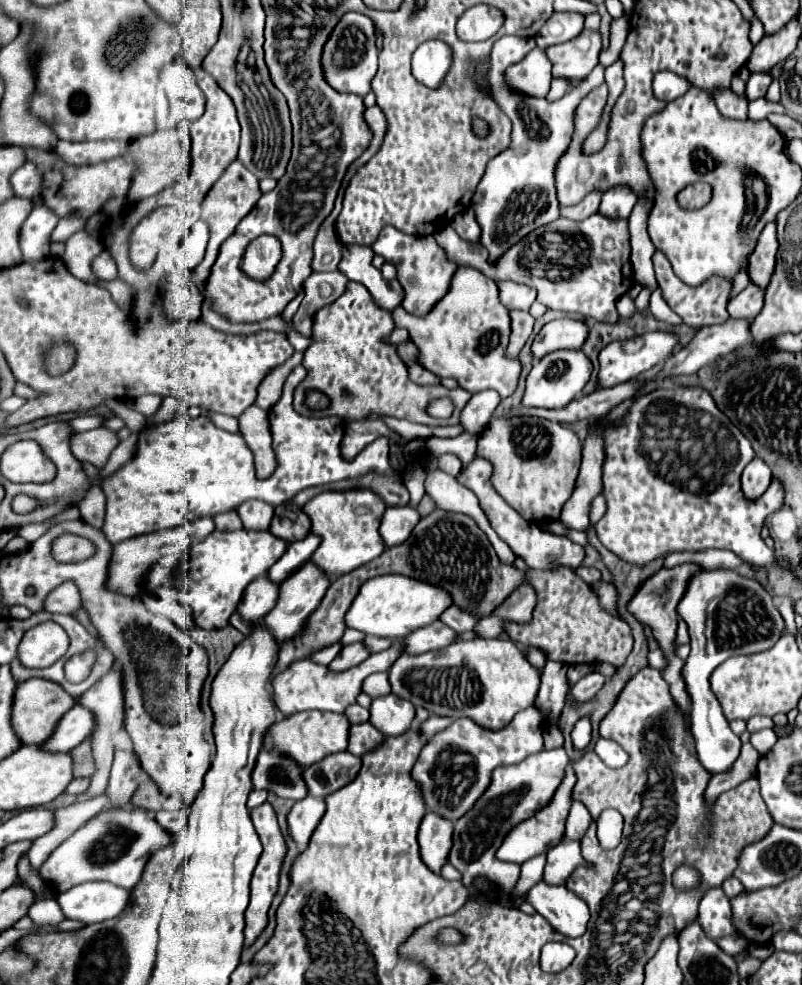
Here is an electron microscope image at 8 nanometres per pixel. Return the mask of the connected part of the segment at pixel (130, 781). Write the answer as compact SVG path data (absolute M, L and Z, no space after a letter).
M115 751L115 761L111 767L111 777L109 777L109 787L107 787L107 795L111 795L111 803L113 805L127 805L133 791L137 789L135 777L141 771L141 763L135 757L133 751Z

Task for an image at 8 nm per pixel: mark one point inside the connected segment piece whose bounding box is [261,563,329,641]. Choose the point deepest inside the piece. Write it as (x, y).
(300, 593)

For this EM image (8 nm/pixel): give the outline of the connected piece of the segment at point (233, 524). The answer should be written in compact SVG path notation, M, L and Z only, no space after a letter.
M227 511L227 513L219 513L213 517L215 521L215 529L217 531L235 531L235 529L241 529L241 519L237 515L237 511Z

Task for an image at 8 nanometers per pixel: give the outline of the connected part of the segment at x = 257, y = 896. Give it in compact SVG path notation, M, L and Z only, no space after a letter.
M267 801L263 805L251 809L251 821L255 823L255 831L259 831L263 853L259 857L259 863L257 863L257 867L253 871L253 879L251 879L251 901L249 901L249 909L245 913L245 947L251 947L255 943L255 939L263 933L263 929L267 927L267 911L273 903L273 897L277 895L279 873L281 873L281 865L283 865L283 859L287 853L287 845L285 845L279 825L277 825L275 811Z

